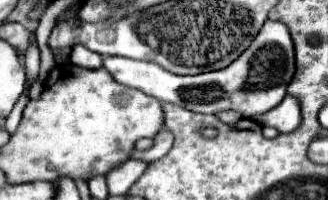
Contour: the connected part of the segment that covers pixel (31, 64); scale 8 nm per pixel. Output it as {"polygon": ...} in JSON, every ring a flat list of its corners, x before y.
{"polygon":[[30,40,30,48,24,54,24,64,26,64,26,76,28,76,28,84,32,82,32,78,36,78,38,74,38,66,40,66,40,52,36,48,36,44,32,44]]}

